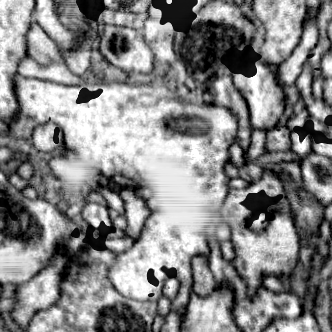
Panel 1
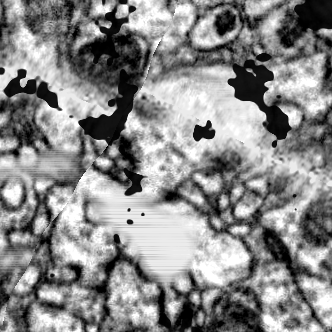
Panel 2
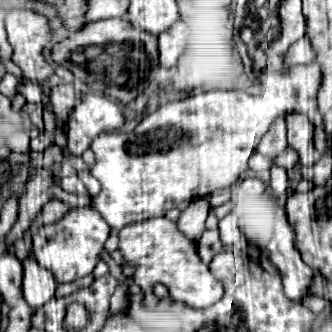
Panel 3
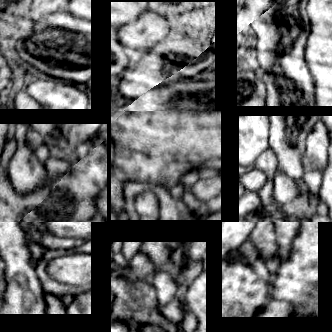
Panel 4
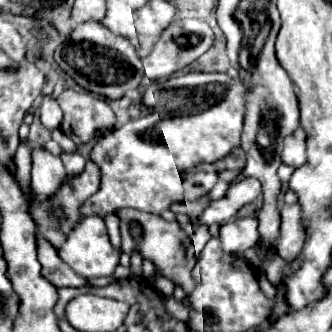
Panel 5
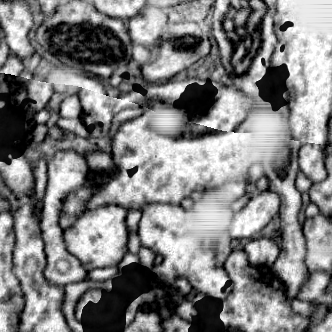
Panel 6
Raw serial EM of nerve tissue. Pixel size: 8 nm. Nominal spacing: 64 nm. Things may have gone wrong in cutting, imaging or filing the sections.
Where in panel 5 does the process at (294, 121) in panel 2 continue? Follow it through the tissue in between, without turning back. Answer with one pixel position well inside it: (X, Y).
(294, 146)

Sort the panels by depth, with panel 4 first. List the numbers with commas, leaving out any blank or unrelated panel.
4, 5, 6, 3, 1, 2

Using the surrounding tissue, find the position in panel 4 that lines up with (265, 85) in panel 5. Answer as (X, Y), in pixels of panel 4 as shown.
(290, 78)

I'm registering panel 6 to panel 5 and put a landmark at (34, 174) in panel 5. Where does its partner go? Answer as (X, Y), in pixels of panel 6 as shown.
(50, 164)

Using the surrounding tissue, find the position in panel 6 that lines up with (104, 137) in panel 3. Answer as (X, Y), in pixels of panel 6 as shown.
(125, 118)

